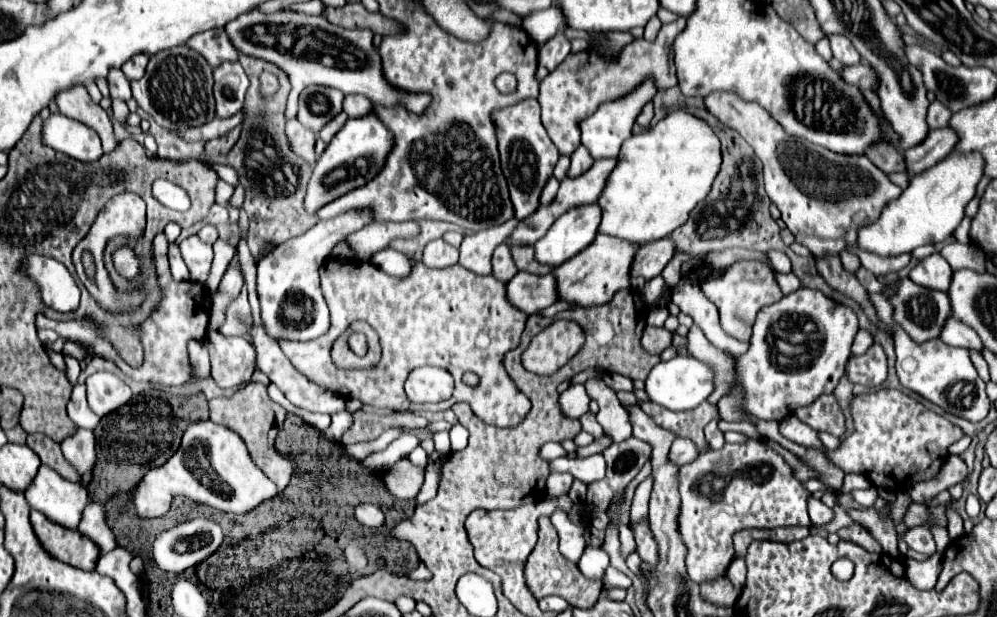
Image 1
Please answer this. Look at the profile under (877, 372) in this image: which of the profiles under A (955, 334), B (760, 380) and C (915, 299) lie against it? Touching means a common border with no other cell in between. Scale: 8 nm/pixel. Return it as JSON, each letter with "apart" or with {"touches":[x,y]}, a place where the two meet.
{"A":"apart","B":{"touches":[846,365]},"C":"apart"}

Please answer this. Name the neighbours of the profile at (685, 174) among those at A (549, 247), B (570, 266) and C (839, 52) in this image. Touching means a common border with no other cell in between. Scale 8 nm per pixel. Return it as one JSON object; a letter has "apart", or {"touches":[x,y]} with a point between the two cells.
{"A":{"touches":[601,215]},"B":{"touches":[619,237]},"C":"apart"}

